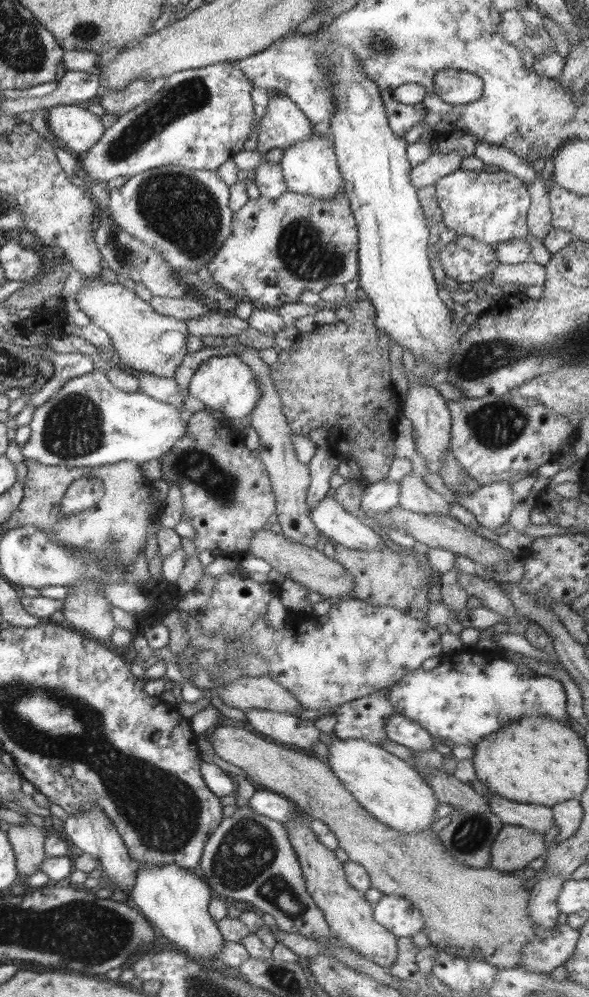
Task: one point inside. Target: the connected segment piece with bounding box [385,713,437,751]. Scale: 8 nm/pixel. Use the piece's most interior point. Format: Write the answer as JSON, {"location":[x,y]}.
{"location":[399,729]}

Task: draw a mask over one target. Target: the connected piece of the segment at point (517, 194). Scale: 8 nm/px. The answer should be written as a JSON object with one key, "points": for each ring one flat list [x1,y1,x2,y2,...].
{"points":[[456,170,438,180,437,201,443,212,443,224,458,236,472,236,482,244,504,243,529,236,527,212,531,205,528,183,514,174,485,170]]}

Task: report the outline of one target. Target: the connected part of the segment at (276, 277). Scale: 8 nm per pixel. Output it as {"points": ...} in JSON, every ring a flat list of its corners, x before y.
{"points":[[343,186,333,199,315,199,313,196,288,190,275,199,260,195,249,199,232,215,231,226,232,234,206,267,214,282,240,300,272,308,298,301,304,291,319,293,332,284,345,285,359,277,359,235]]}

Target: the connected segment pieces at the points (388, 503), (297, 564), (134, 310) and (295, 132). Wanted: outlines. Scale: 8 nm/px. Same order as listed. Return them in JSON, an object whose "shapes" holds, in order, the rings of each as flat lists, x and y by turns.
{"shapes":[[[384,479,368,483,362,493,361,509,366,514,381,513,399,506,400,481]],[[273,529,254,531,253,537,249,540,248,548,243,554,253,554,256,558,262,558,271,564,273,571,277,571,283,578,302,584,304,588,328,600,337,601,344,595,352,595,354,599,354,577,336,560,324,555,320,548,310,548,288,538,284,533,276,533]],[[100,277,83,278,77,301,85,316,109,334,113,348,127,365,153,377,174,379,175,370,188,354,186,342,189,330,185,321,160,314,148,301,142,300,136,291,124,287,121,280,112,283,104,282]],[[272,92,270,102,268,102,268,110,266,110,266,114,260,122,258,146,256,148,260,152,262,162,266,161,268,151,277,148,282,150,290,148,290,146,294,146,302,140,308,140,310,136,318,136,318,133,314,133,314,127,306,119,306,115,302,113,302,110,296,106,291,98]]]}

